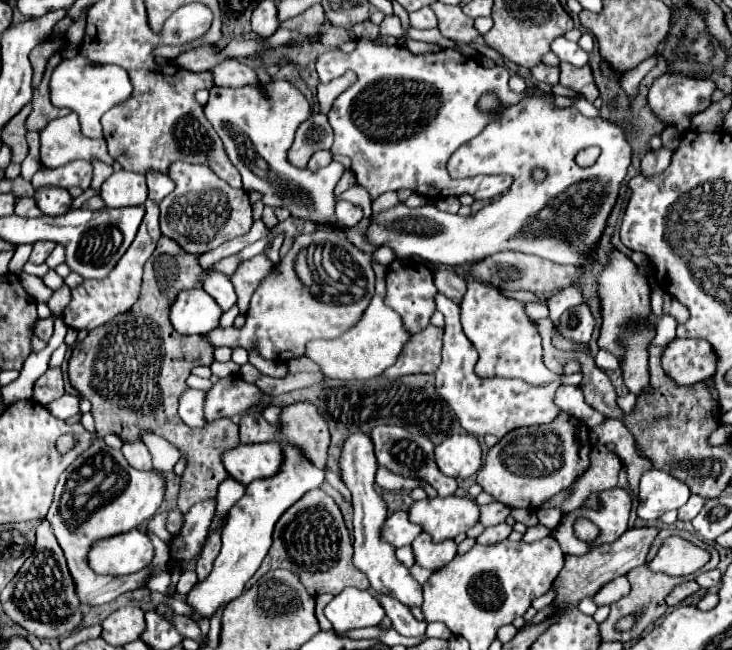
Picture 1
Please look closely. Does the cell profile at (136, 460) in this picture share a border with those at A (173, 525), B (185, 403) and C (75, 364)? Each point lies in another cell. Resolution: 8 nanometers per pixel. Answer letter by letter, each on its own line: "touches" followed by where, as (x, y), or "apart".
A: apart
B: apart
C: touches (133, 442)

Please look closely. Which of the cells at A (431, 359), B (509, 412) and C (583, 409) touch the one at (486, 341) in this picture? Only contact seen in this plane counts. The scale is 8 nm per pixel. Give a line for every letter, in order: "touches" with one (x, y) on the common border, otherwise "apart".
A: apart
B: touches (495, 376)
C: touches (571, 385)

